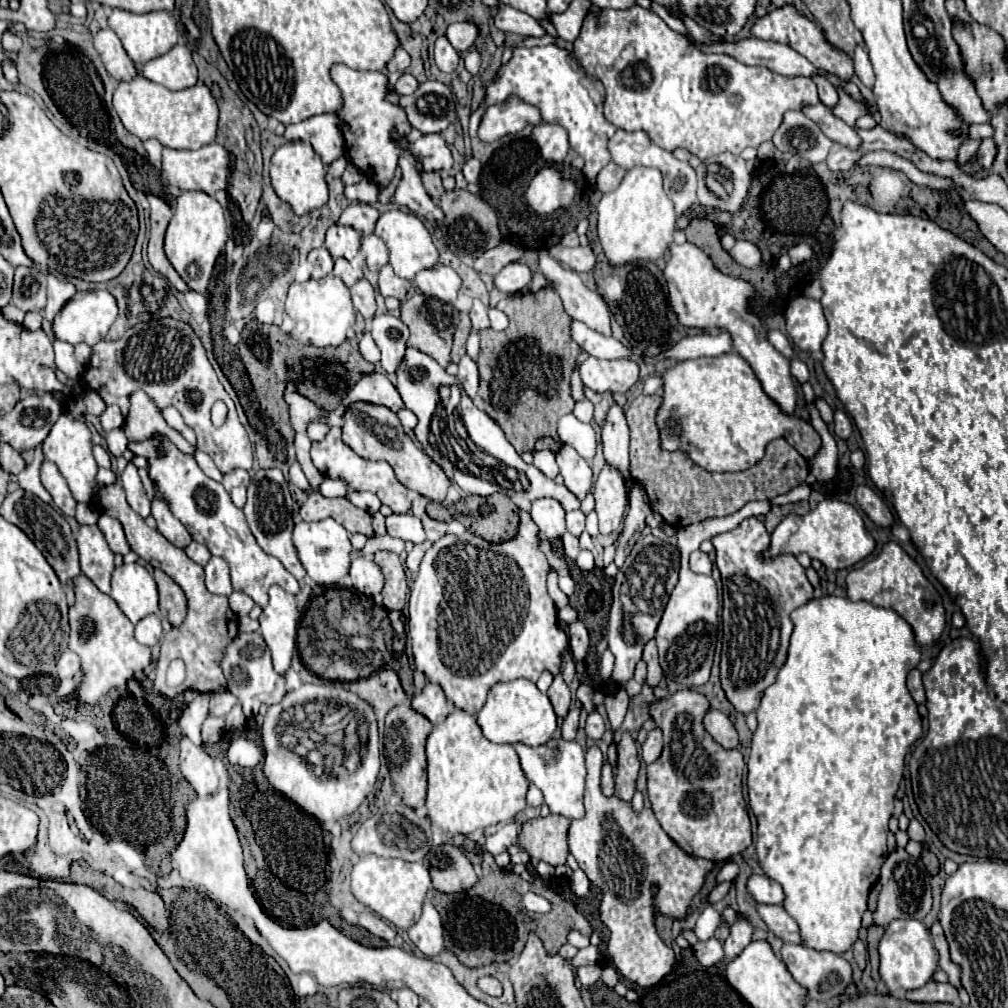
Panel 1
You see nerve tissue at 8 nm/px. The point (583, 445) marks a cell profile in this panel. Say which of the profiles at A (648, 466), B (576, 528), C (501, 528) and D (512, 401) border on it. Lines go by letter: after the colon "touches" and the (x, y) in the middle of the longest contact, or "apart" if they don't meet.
A: apart
B: apart
C: apart
D: touches (556, 427)

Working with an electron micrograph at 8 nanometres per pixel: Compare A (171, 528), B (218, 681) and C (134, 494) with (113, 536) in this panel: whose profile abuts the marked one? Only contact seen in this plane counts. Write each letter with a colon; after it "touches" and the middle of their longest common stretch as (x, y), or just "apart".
A: apart
B: touches (121, 526)
C: apart

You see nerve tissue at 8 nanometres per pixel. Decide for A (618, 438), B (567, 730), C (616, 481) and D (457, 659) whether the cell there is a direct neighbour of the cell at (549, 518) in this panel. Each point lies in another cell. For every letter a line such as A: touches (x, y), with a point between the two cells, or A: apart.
A: apart
B: apart
C: apart
D: touches (533, 522)

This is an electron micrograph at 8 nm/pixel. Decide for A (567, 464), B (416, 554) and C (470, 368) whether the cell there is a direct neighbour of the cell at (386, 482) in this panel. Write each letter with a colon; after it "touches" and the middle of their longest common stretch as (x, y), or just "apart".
A: apart
B: apart
C: apart

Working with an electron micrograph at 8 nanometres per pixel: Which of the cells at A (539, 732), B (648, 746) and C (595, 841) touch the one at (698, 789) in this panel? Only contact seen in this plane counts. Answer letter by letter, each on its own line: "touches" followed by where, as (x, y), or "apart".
A: apart
B: touches (662, 745)
C: touches (675, 842)

